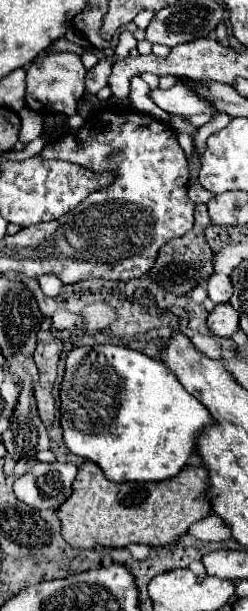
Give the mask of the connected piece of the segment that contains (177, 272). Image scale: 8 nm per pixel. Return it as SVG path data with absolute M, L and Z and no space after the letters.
M206 204L195 205L194 218L193 231L189 231L187 235L183 235L179 239L165 243L159 251L159 259L155 261L153 269L149 271L149 277L155 283L159 283L163 289L167 289L175 295L187 295L195 287L205 285L213 273L213 255L215 253L209 249L204 234L205 227L211 222Z

